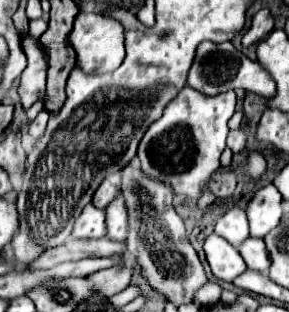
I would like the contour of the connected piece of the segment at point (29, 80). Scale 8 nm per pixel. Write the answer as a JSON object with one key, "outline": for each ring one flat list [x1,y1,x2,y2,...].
{"outline":[[32,36,24,38,22,48,26,52,28,66,22,72,22,76,20,76,18,94,20,94,22,108,28,110,34,102,44,98,44,92,46,92,46,68,48,68,48,64,46,64,44,52,38,48,38,42]]}

